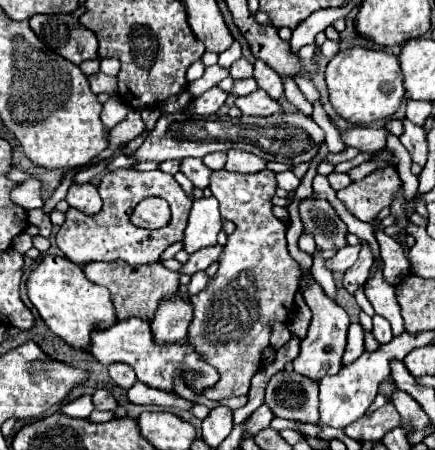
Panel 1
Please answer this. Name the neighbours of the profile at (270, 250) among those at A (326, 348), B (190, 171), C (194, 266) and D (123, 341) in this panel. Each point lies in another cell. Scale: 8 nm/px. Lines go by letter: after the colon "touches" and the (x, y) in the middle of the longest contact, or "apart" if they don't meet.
A: touches (298, 280)
B: touches (210, 178)
C: touches (220, 253)
D: touches (207, 362)

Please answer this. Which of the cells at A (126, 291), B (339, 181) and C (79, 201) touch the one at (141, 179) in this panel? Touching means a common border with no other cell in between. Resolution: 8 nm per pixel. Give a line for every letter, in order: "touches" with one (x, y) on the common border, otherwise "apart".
A: touches (122, 261)
B: apart
C: touches (87, 213)

